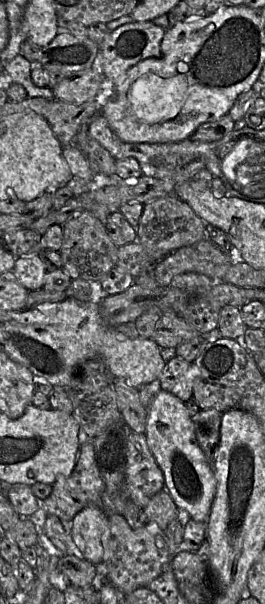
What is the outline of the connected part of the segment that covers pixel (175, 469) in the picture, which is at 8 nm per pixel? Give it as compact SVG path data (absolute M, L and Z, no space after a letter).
M160 390L148 408L145 434L149 449L163 472L165 490L178 509L186 511L195 521L207 523L217 481L212 466L197 443L193 420L185 402L170 392Z

